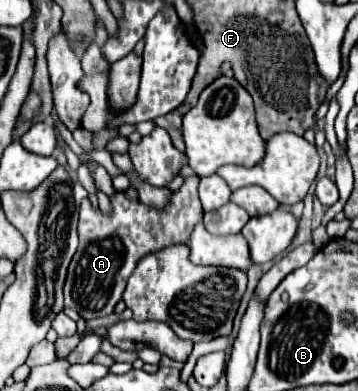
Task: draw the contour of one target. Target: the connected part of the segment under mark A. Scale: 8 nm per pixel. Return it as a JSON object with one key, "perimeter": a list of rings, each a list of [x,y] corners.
{"perimeter":[[[188,177],[182,189],[172,195],[172,201],[164,211],[146,207],[140,201],[128,201],[124,193],[116,193],[112,197],[112,207],[114,211],[108,217],[100,211],[94,211],[88,197],[80,205],[80,247],[68,269],[64,297],[66,307],[74,309],[84,319],[110,315],[116,303],[122,299],[126,281],[136,269],[138,261],[168,245],[188,243],[192,229],[204,215],[198,199],[198,177]]]}

